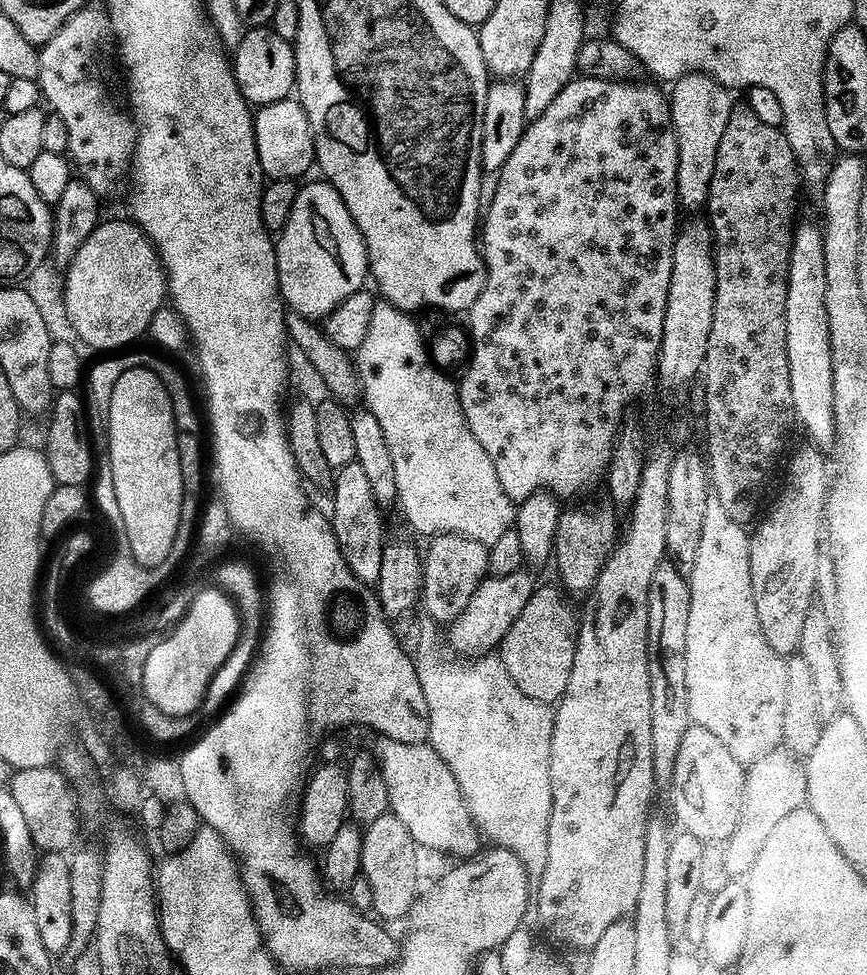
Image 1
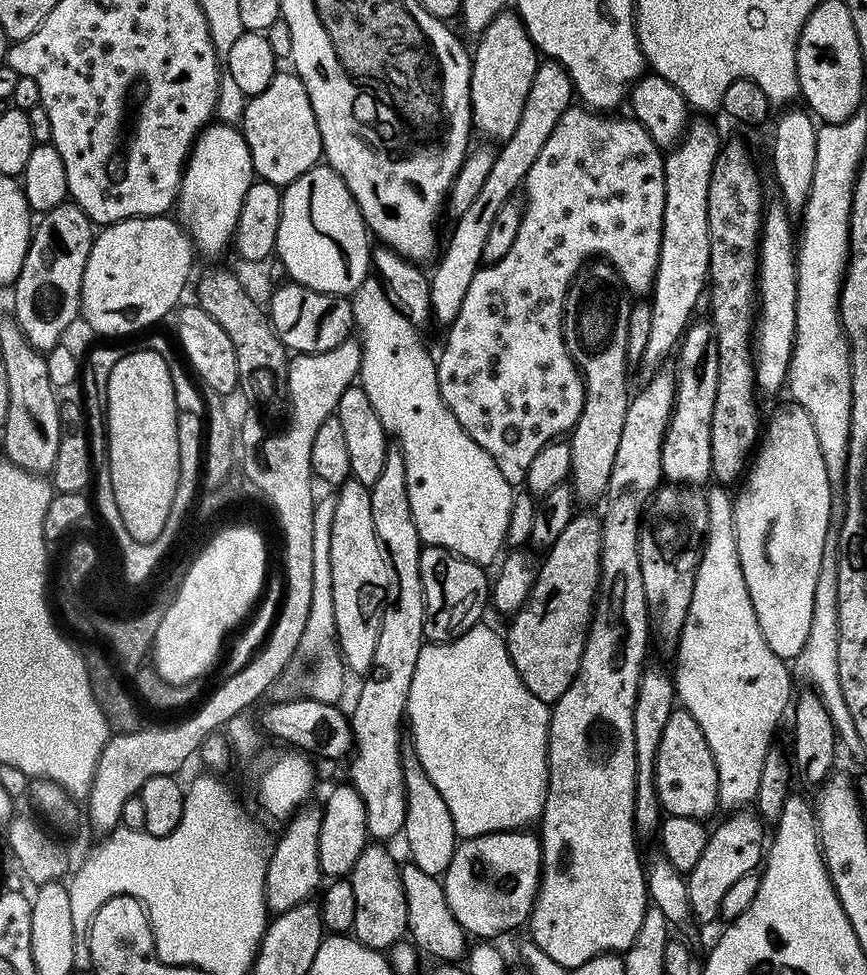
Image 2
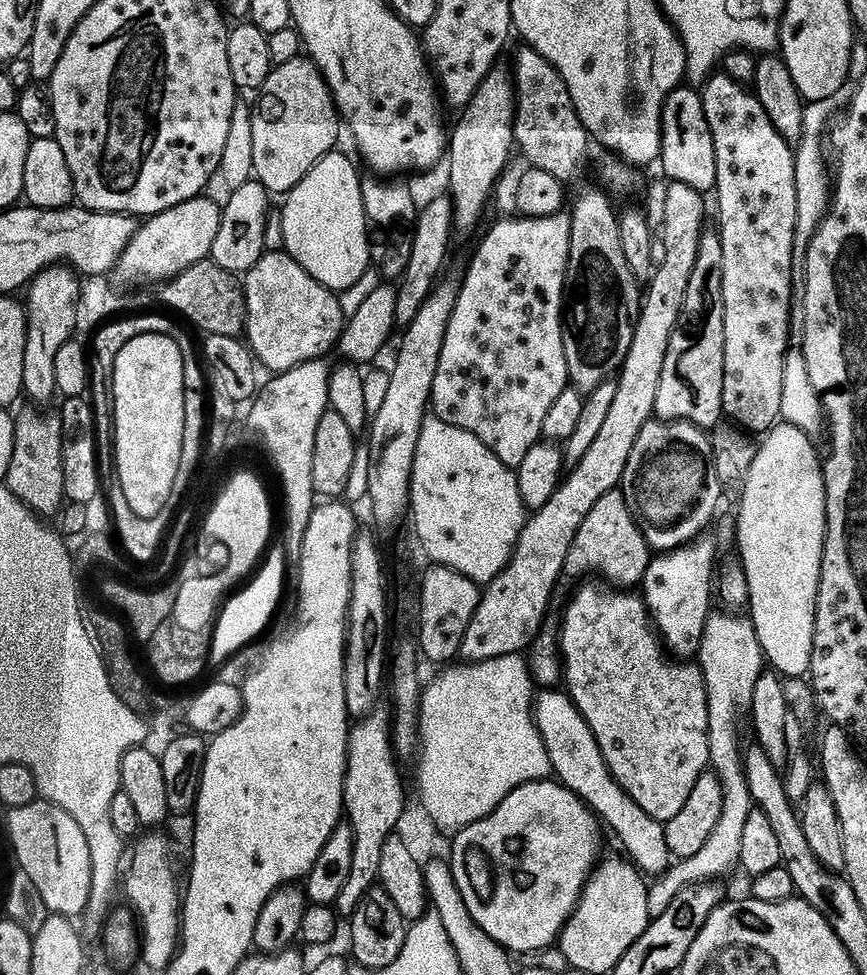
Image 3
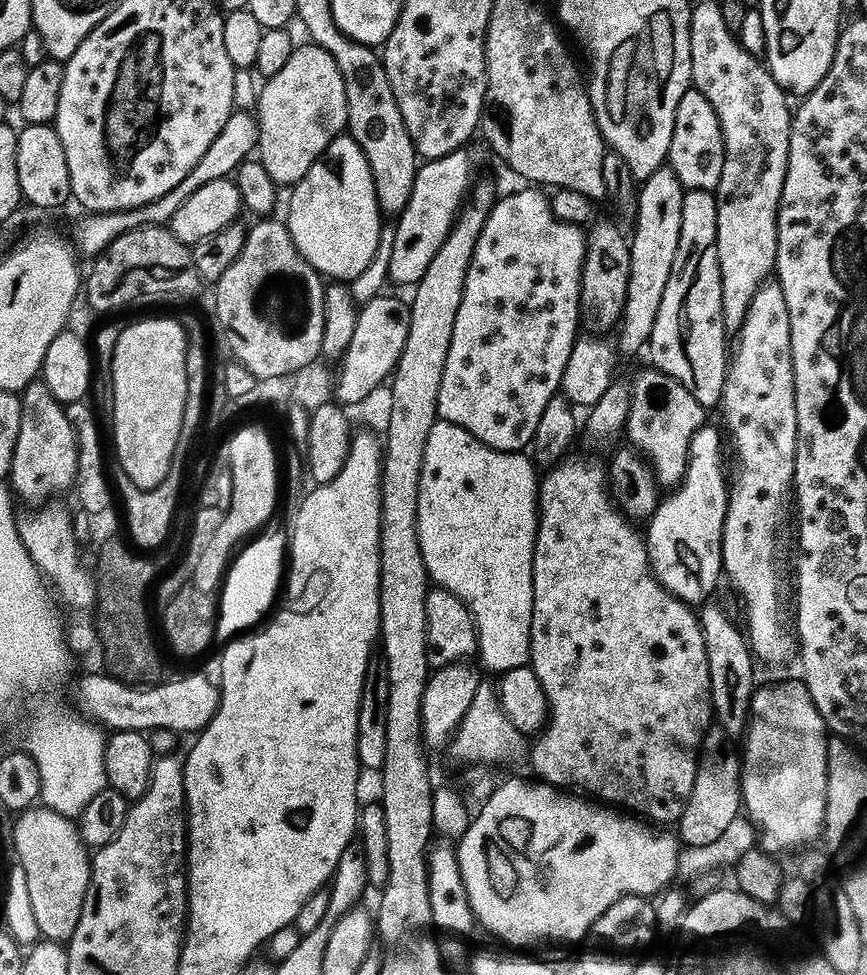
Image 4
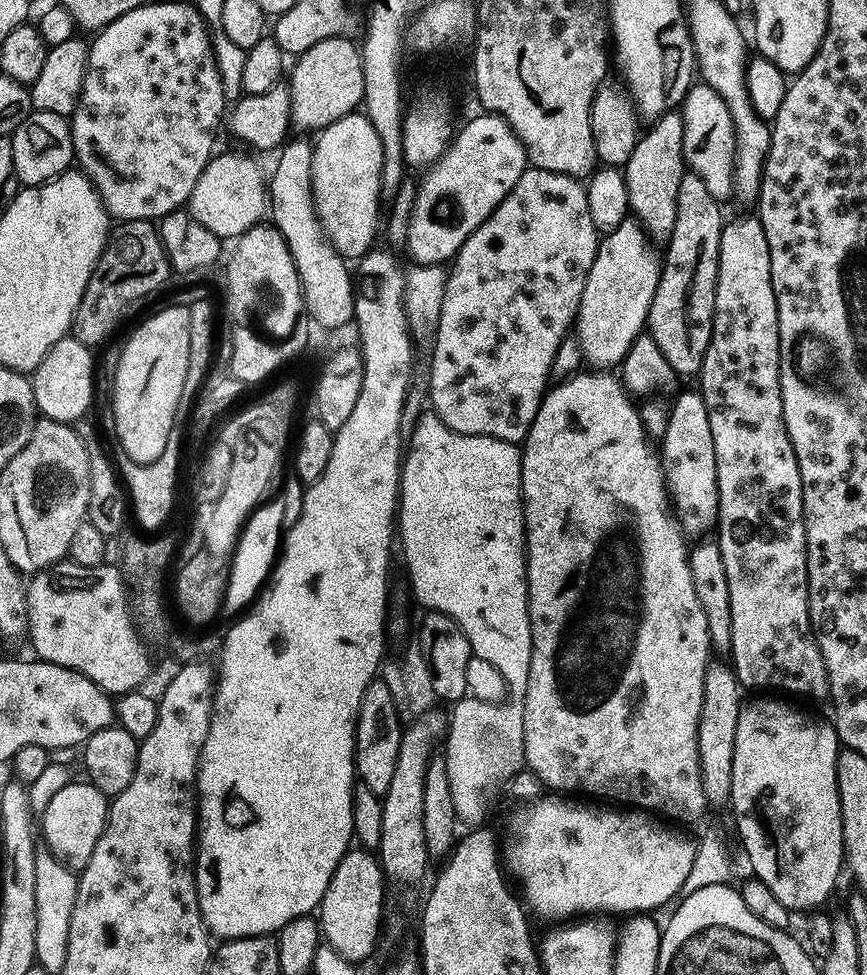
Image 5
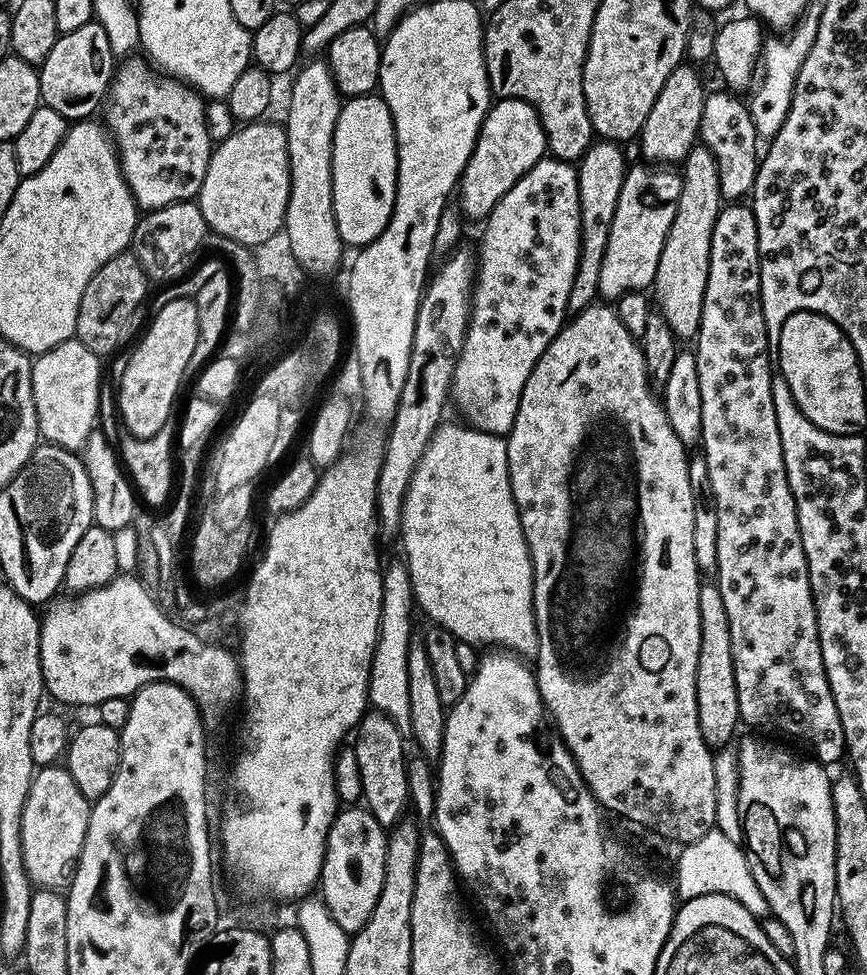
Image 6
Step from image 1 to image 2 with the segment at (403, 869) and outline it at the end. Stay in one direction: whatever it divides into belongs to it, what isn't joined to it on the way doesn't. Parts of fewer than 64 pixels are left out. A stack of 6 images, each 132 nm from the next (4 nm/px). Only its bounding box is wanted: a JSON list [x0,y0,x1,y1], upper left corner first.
[350,842,408,950]

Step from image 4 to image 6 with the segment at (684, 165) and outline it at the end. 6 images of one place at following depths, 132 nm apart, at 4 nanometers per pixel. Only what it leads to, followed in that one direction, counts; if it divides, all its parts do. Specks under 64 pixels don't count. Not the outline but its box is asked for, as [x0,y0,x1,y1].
[698,90,761,202]

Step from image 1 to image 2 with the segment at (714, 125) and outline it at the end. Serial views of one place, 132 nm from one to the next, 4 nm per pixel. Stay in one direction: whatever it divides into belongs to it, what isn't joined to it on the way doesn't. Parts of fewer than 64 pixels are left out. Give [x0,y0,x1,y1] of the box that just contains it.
[643,118,722,370]

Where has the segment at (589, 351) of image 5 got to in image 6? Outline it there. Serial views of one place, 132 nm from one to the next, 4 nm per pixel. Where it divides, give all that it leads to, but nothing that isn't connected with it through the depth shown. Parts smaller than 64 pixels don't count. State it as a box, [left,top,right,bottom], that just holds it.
[601,162,681,298]

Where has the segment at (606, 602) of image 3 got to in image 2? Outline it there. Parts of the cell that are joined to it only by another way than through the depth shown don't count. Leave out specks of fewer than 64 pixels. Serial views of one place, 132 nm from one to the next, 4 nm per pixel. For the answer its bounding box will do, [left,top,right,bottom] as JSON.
[656,710,718,821]

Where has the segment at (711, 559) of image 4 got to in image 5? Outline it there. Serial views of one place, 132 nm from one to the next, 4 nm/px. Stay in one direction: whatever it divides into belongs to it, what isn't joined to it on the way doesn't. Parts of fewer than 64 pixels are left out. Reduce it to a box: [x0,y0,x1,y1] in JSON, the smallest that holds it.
[662,391,718,537]

